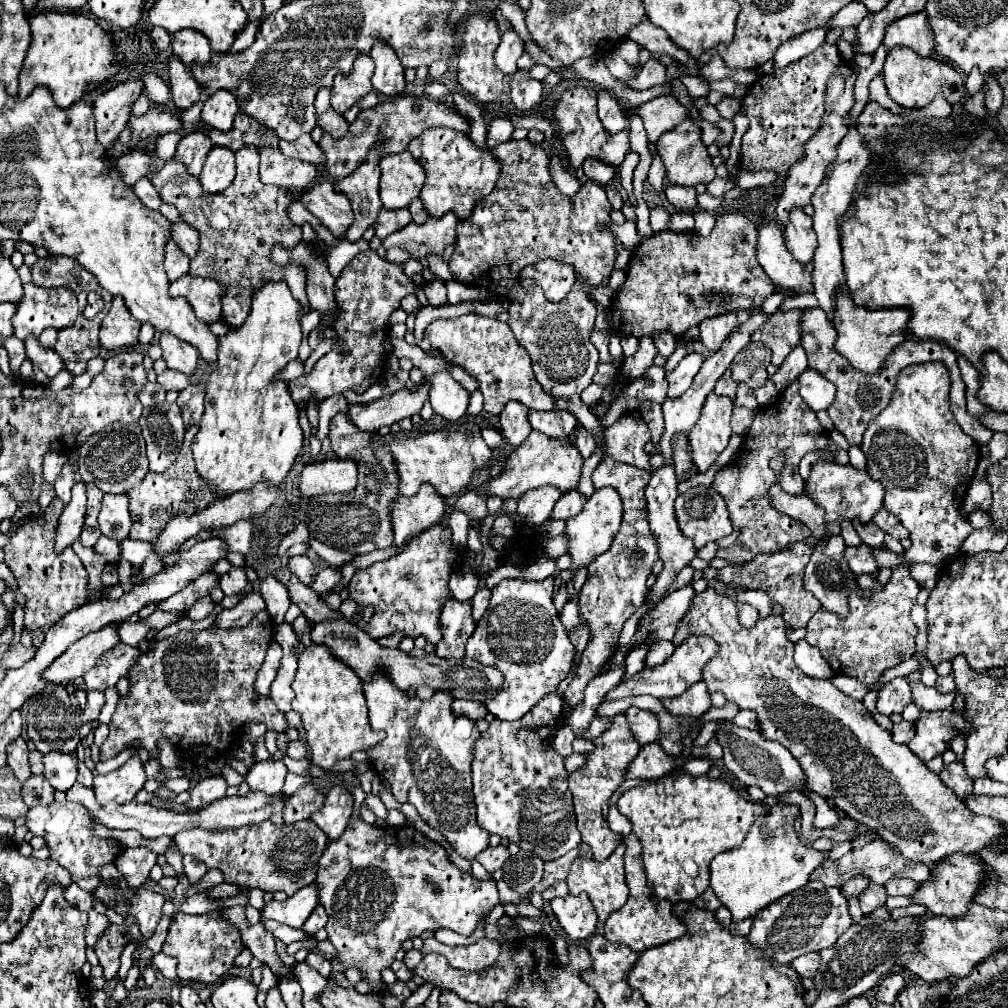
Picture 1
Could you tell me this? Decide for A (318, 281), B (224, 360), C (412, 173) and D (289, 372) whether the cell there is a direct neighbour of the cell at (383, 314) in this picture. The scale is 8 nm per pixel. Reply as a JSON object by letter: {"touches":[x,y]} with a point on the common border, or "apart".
{"A":{"touches":[333,291]},"B":{"touches":[291,397]},"C":"apart","D":{"touches":[295,378]}}

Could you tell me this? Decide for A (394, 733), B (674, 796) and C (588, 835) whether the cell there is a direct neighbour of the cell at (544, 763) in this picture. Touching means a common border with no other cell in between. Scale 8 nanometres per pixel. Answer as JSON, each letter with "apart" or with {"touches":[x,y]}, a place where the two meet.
{"A":{"touches":[472,788]},"B":"apart","C":{"touches":[573,808]}}

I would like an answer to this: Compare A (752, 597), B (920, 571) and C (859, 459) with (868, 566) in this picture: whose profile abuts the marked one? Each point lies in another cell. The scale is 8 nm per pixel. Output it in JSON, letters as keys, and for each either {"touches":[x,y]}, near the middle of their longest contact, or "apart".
{"A":"apart","B":"apart","C":"apart"}

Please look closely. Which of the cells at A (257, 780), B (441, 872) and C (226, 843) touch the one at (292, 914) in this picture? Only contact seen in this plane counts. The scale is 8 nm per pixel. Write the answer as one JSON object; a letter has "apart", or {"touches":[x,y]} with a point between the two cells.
{"A":"apart","B":{"touches":[318,892]},"C":{"touches":[302,888]}}

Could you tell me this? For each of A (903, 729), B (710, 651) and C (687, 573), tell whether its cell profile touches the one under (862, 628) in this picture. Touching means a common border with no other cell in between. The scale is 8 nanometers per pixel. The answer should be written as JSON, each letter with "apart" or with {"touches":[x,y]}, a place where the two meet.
{"A":"apart","B":"apart","C":"apart"}

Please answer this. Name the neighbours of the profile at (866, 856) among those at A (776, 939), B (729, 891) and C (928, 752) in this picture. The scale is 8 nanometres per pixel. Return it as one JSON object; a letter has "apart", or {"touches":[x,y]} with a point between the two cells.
{"A":{"touches":[825,885]},"B":{"touches":[817,868]},"C":"apart"}

